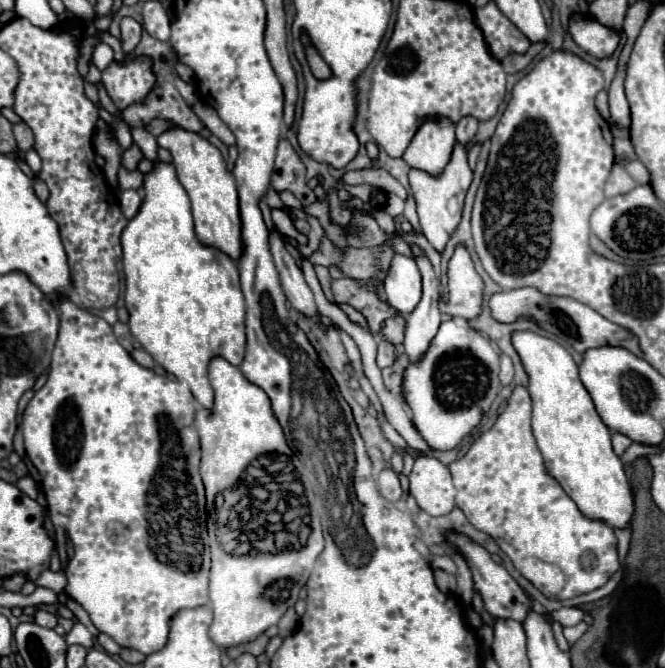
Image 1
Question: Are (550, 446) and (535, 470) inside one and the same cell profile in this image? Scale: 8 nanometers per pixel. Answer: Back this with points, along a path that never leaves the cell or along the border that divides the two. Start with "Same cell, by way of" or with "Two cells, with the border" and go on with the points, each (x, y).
Two cells, with the border (530, 396), (532, 402), (531, 428), (538, 444), (538, 449), (542, 452), (548, 473), (560, 483), (562, 489), (576, 502), (577, 506)

